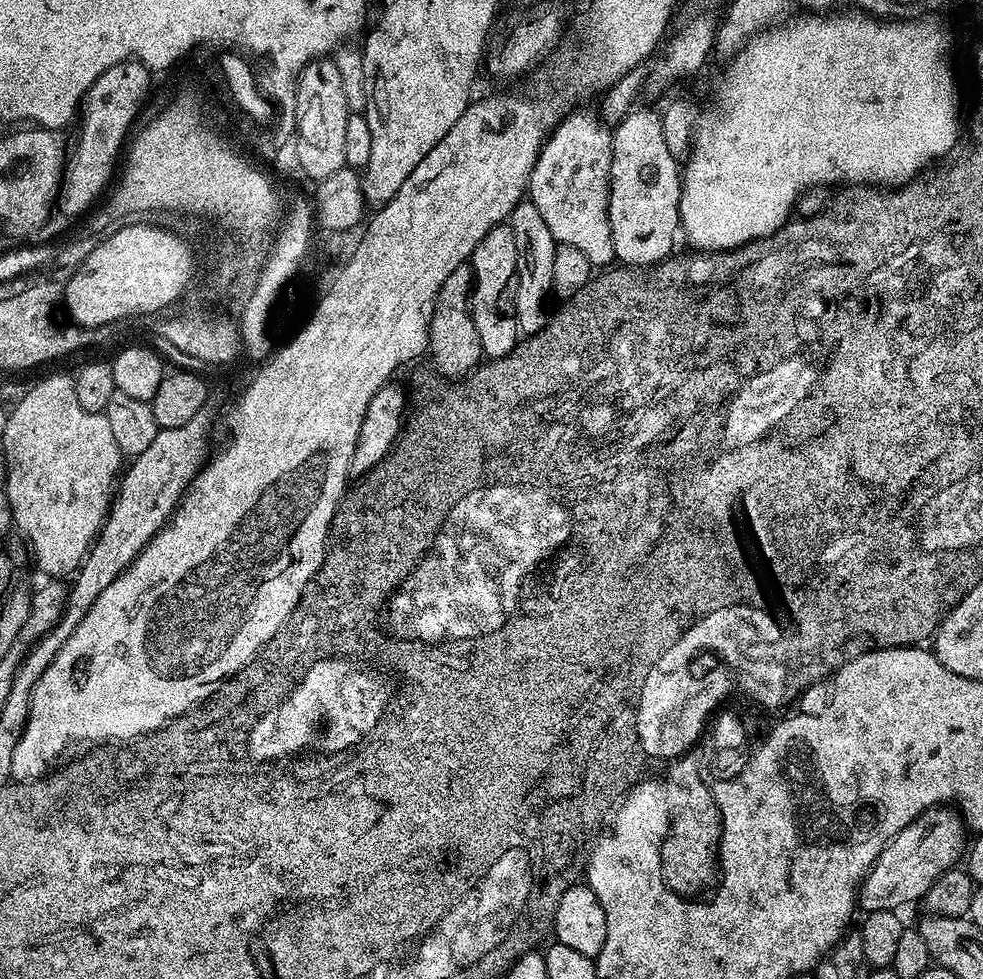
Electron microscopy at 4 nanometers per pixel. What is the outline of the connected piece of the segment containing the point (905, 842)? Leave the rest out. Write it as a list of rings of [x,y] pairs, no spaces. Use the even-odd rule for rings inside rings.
[[[944,806],[922,813],[914,822],[907,824],[883,848],[867,875],[857,889],[857,905],[865,913],[902,908],[914,900],[919,901],[930,886],[944,872],[959,863],[964,852],[963,819],[953,810]]]

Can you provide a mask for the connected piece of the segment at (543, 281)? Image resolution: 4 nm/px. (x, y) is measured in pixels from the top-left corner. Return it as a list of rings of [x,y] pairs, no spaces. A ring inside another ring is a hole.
[[[521,202],[514,206],[510,217],[510,227],[514,234],[514,246],[518,250],[514,281],[516,326],[525,337],[530,337],[546,323],[544,307],[548,304],[548,296],[550,300],[553,295],[554,254],[558,245],[550,234],[550,230],[547,229],[546,222],[542,222],[542,214],[538,214],[538,210],[531,202]]]

